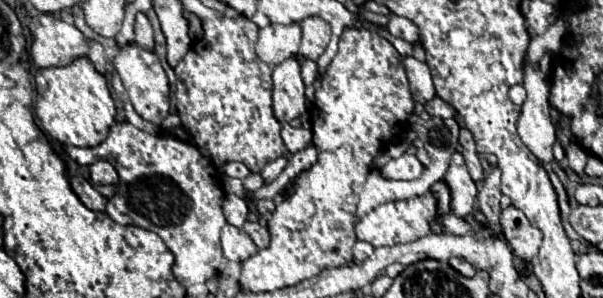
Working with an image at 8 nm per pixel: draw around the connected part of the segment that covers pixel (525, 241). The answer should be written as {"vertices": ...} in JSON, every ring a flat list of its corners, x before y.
{"vertices":[[514,206,502,210,500,226,502,226,504,240,514,250,514,256,524,262,530,262,534,258,534,252,538,252,540,248,542,232,530,226,526,216,522,216,522,212,518,212,518,208]]}

